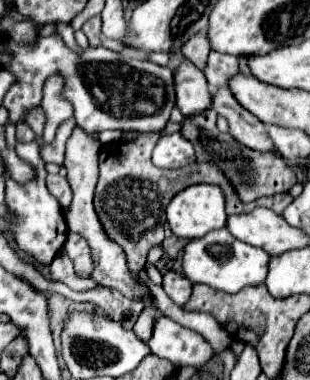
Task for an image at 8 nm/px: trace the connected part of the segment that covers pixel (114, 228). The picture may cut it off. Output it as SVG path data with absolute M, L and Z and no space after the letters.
M143 133L135 141L117 141L117 143L103 145L99 153L99 173L101 175L99 175L99 183L95 189L95 211L107 235L111 235L113 241L117 241L127 253L129 269L135 273L135 279L137 279L137 271L145 265L149 249L163 241L165 209L169 201L173 199L177 191L183 191L189 185L195 185L195 183L219 185L227 197L227 215L249 213L255 207L267 207L280 215L293 201L289 193L283 193L275 197L261 197L253 203L243 203L235 187L231 185L231 181L227 181L225 173L217 165L211 165L211 163L195 161L187 169L163 171L151 163L151 151L157 139L159 139L159 133Z

